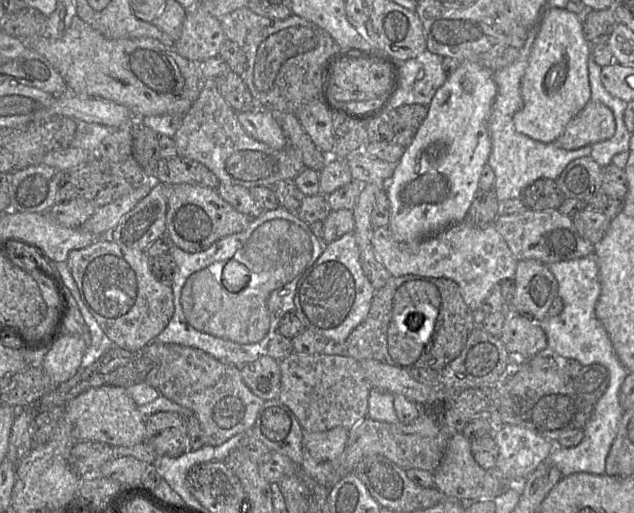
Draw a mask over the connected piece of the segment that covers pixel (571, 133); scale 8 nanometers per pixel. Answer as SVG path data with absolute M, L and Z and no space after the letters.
M590 100L566 125L554 143L564 150L576 150L610 139L614 132L612 111L602 103Z

